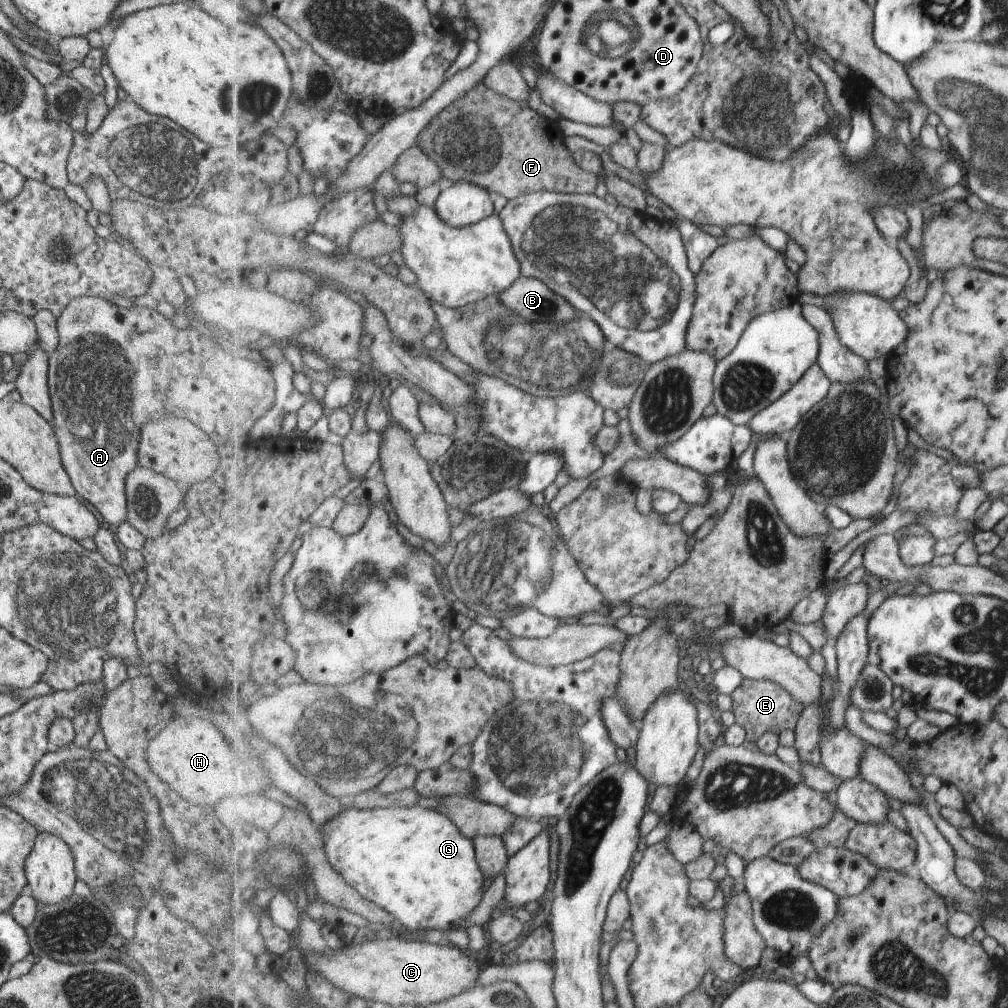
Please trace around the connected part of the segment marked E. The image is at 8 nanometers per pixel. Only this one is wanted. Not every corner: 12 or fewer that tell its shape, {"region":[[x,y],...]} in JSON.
{"region":[[745,679],[735,722],[757,743],[793,731],[804,708],[783,685]]}

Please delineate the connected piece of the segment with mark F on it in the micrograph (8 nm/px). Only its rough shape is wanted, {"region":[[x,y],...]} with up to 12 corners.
{"region":[[479,83],[417,134],[445,185],[593,194],[558,118]]}

